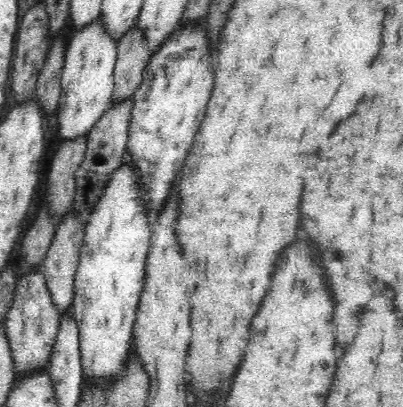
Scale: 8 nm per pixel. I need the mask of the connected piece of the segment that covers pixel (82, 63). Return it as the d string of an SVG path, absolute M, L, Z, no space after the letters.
M99 18L85 29L73 34L66 47L61 74L59 102L59 136L61 140L78 140L88 137L89 131L104 117L110 108L114 92L114 66L118 43L106 36Z

